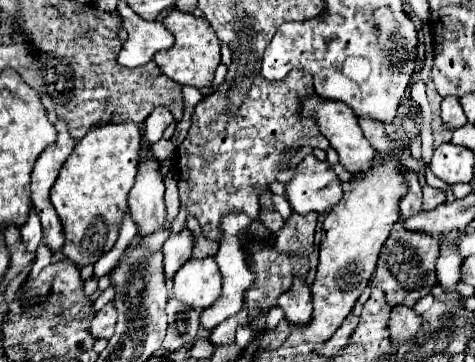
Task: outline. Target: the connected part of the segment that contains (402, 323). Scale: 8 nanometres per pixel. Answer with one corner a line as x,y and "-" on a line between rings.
394,306
390,316
390,334
392,342
402,344
404,340
410,340
422,330
422,318
412,310
404,306

